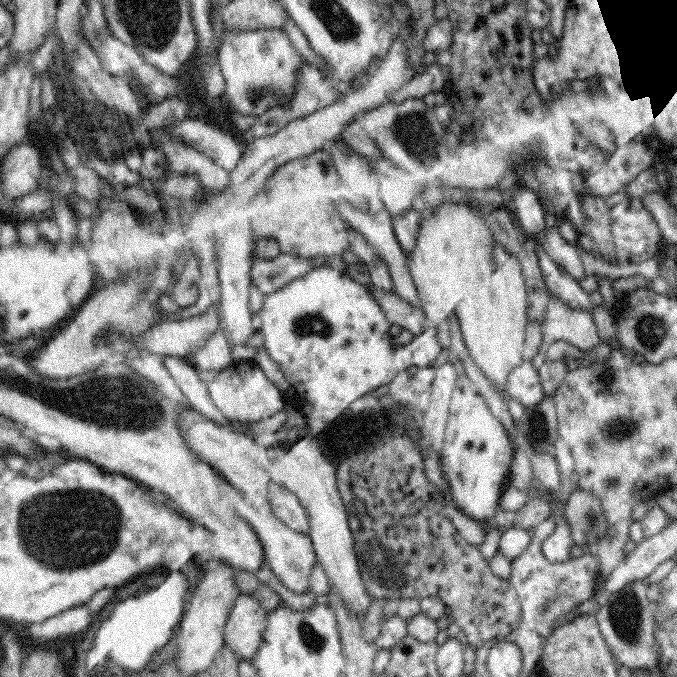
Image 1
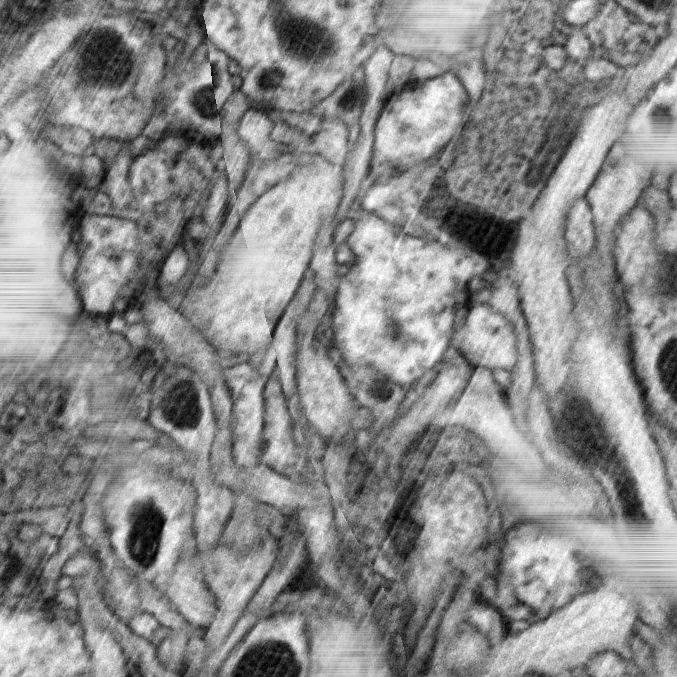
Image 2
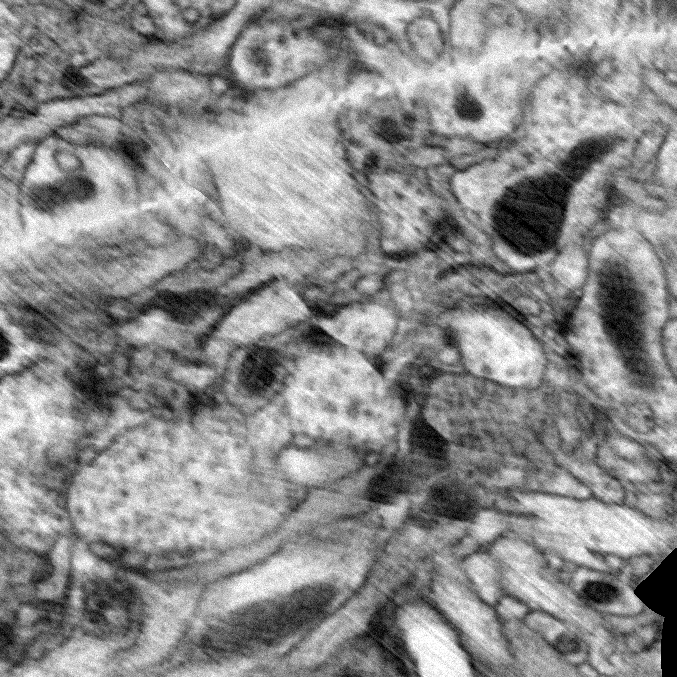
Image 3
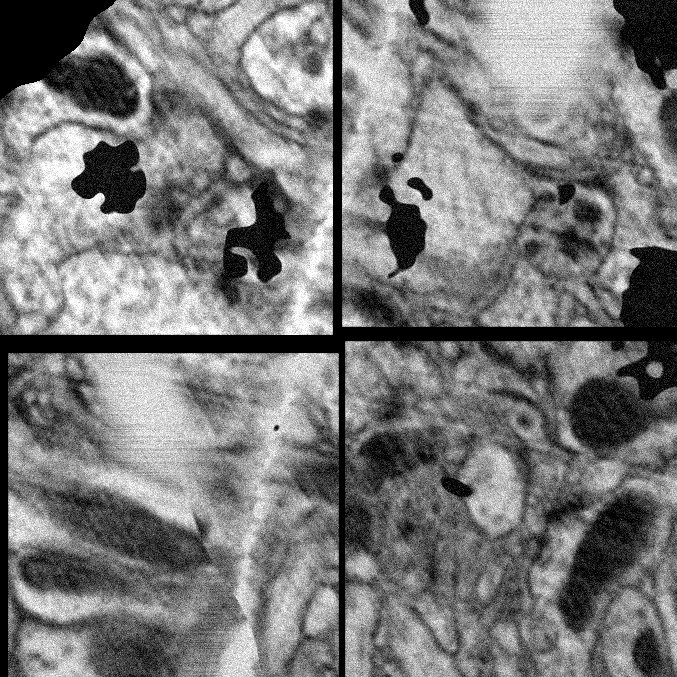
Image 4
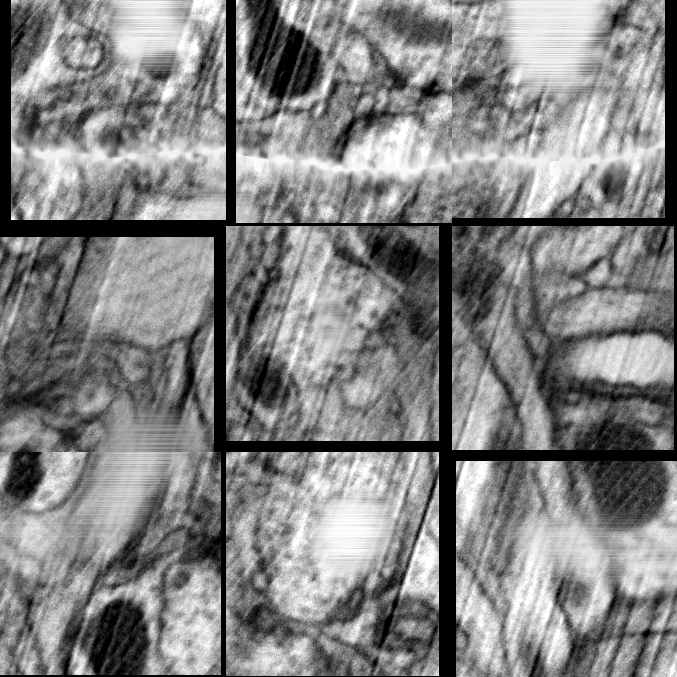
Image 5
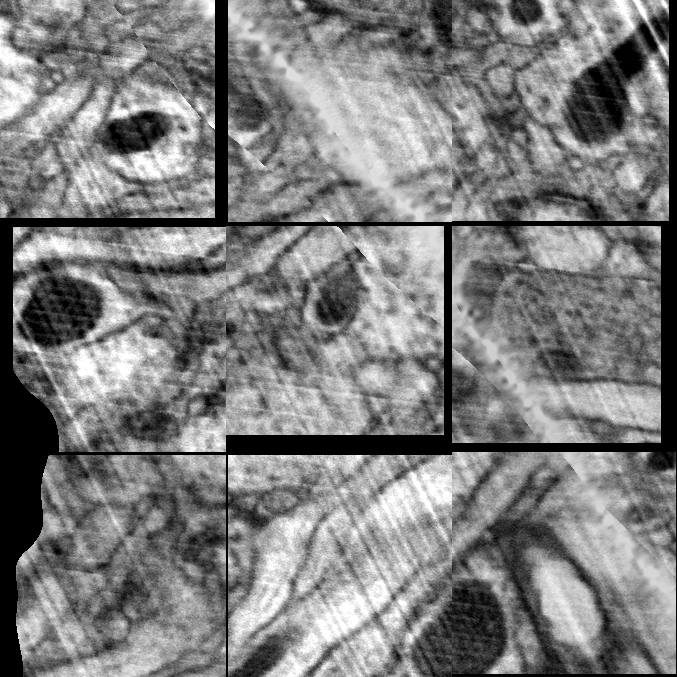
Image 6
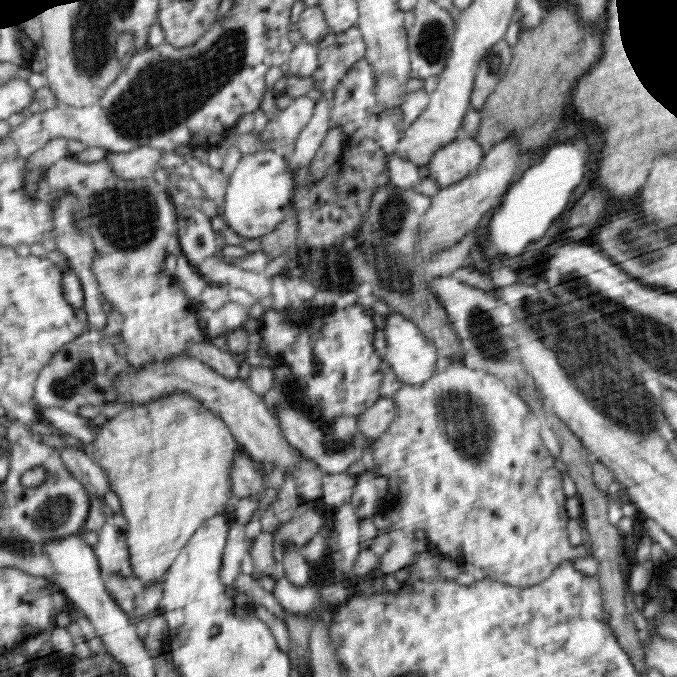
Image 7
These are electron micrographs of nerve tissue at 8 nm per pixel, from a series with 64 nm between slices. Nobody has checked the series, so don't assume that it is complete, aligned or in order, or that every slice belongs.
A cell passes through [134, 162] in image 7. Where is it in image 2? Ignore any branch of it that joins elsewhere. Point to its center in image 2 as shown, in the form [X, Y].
[402, 40]

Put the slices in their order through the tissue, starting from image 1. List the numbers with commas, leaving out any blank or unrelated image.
1, 2, 6, 5, 3, 4, 7

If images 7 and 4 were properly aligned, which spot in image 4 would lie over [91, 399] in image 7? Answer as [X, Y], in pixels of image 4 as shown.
[558, 221]

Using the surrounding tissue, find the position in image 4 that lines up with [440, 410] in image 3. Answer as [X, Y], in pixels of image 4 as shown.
[407, 486]

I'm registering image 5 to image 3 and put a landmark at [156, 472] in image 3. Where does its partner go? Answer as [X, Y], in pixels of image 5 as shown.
[306, 526]

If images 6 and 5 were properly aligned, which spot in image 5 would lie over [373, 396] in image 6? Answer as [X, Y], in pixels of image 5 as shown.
[371, 408]

